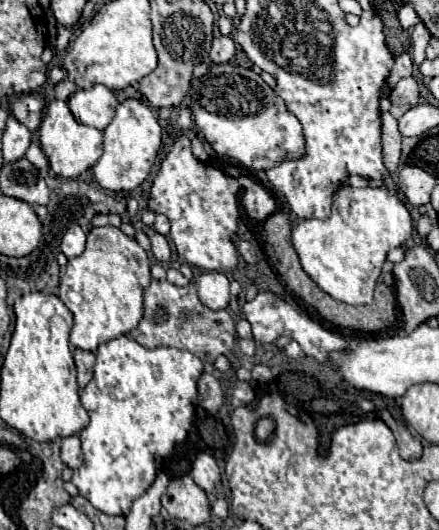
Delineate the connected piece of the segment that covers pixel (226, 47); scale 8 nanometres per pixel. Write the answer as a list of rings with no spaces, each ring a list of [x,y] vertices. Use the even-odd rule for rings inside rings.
[[[223,35],[215,37],[209,55],[211,55],[211,61],[217,63],[217,65],[231,61],[233,55],[235,55],[235,43],[233,43],[233,39],[231,37],[223,37]]]

